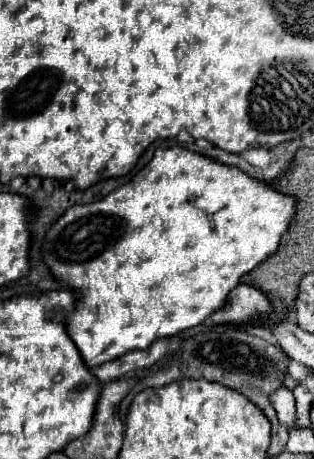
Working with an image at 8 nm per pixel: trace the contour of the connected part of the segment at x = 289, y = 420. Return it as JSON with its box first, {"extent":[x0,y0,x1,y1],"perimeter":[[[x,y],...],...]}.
{"extent":[270,387,296,429],"perimeter":[[[280,387],[280,389],[272,391],[270,403],[276,409],[278,421],[282,425],[286,425],[288,429],[292,429],[294,427],[294,415],[296,415],[296,401],[294,401],[292,391],[288,387]]]}

